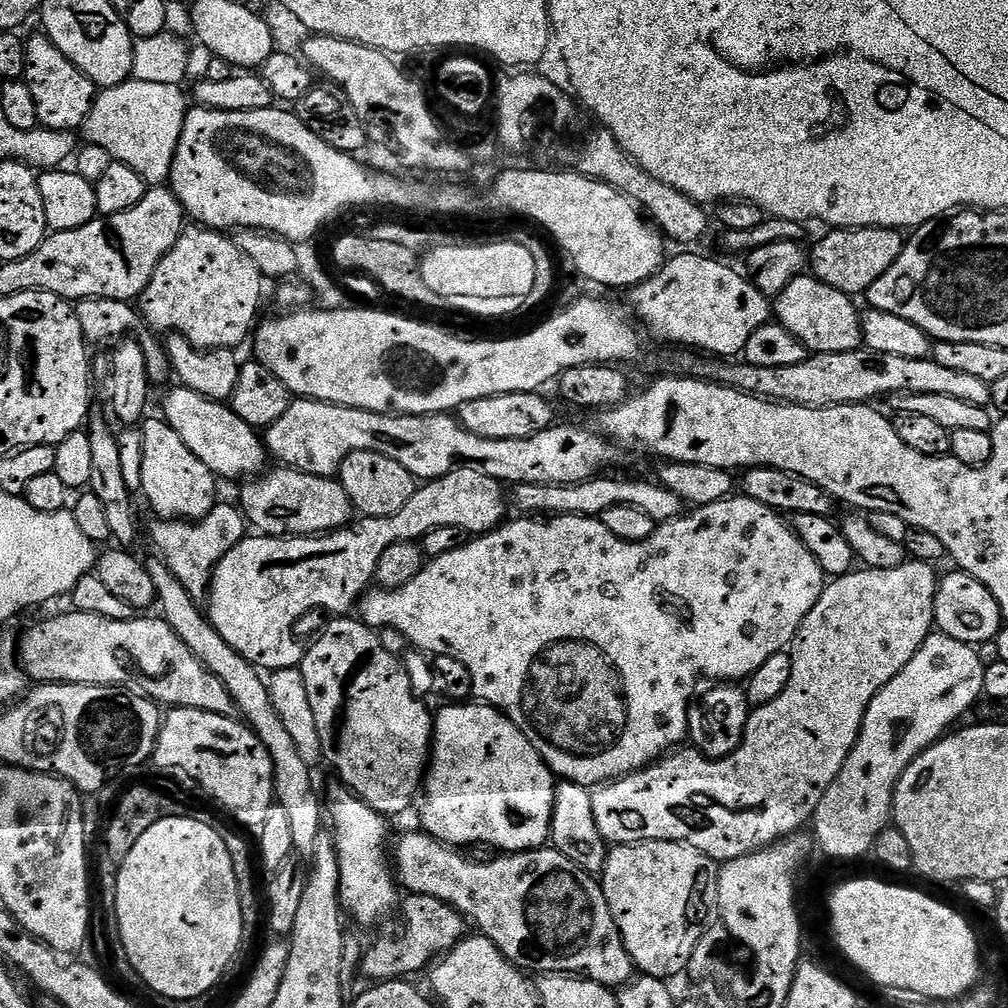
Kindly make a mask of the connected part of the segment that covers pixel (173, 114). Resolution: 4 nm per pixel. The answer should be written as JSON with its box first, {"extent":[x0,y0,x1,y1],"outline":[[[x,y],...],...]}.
{"extent":[82,78,190,186],"outline":[[[129,78],[124,83],[105,88],[99,93],[82,129],[83,138],[94,146],[102,146],[117,164],[130,166],[149,186],[164,186],[172,175],[172,163],[182,138],[182,126],[188,117],[190,100],[184,97],[181,85],[142,82]]]}

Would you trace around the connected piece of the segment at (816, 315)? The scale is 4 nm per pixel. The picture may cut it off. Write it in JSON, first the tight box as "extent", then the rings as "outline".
{"extent":[774,274,864,354],"outline":[[[811,274],[794,278],[782,294],[774,298],[774,316],[790,335],[798,338],[809,353],[842,354],[861,351],[864,343],[861,309],[856,309],[853,297],[826,286]]]}

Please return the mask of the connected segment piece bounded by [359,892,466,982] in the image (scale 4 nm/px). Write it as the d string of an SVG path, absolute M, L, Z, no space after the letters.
M417 892L405 895L398 908L400 921L396 928L380 936L372 945L367 945L359 971L369 976L369 981L383 982L411 977L411 972L420 972L429 967L437 958L449 952L466 935L466 921L456 909L442 898Z

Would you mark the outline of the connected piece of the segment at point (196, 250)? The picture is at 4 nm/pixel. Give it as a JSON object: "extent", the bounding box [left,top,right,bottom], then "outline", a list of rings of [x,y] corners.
{"extent":[138,226,265,350],"outline":[[[188,226],[162,262],[158,262],[154,278],[150,278],[146,290],[138,298],[138,308],[143,319],[161,333],[185,336],[196,348],[236,350],[247,336],[249,339],[253,335],[257,327],[256,315],[260,312],[260,295],[264,292],[264,284],[265,277],[260,275],[258,266],[254,266],[250,254],[242,254],[231,235],[203,226]]]}

